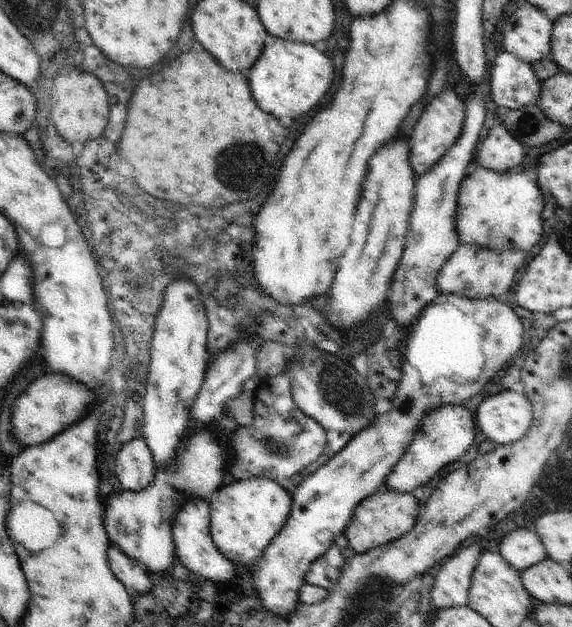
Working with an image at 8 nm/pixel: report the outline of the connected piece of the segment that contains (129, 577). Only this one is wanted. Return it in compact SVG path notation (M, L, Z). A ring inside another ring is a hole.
M110 545L108 549L108 561L110 561L112 573L126 585L126 589L140 593L140 595L150 591L152 581L147 571L144 571L144 567L134 565L134 561L128 555L120 553L114 545Z

